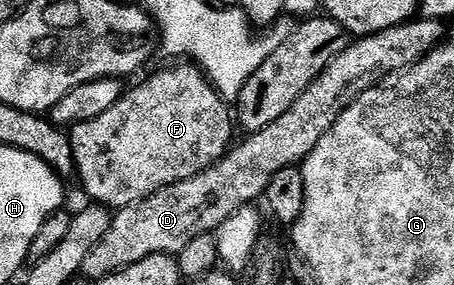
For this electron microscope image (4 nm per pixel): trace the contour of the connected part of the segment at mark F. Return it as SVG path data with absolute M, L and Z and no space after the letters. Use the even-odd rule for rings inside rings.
M176 62L168 67L172 68L164 68L161 72L154 73L149 80L142 81L137 88L129 87L113 108L106 110L106 114L102 114L98 119L76 124L71 127L70 135L72 137L72 149L74 150L78 181L80 180L81 186L84 187L85 194L92 199L89 201L95 202L97 205L109 210L129 208L131 204L142 202L146 198L153 196L155 192L161 192L163 188L169 188L172 184L177 184L186 178L196 176L199 172L205 172L205 170L211 168L217 160L224 159L226 153L229 151L230 145L233 143L233 141L231 142L232 124L234 128L233 113L232 116L228 113L228 108L230 108L229 101L221 96L220 91L209 82L207 76L204 75L202 69L197 65L191 62Z

